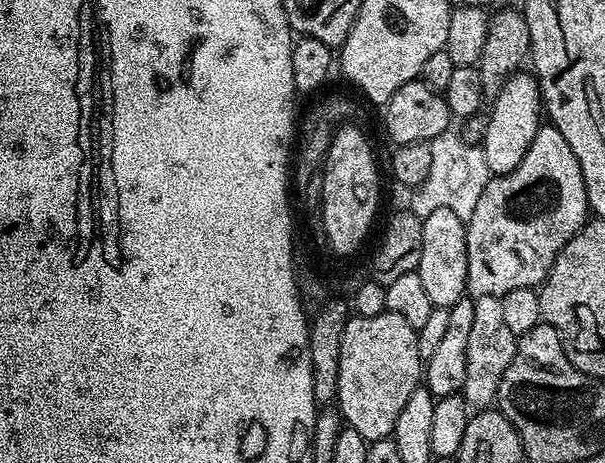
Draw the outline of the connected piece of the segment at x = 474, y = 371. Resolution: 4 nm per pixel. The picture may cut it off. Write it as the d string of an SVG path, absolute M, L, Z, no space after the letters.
M479 295L473 299L475 305L474 324L471 325L470 340L467 341L467 375L461 390L477 409L485 409L496 402L499 381L508 365L514 360L518 338L505 324L503 301L499 295Z

